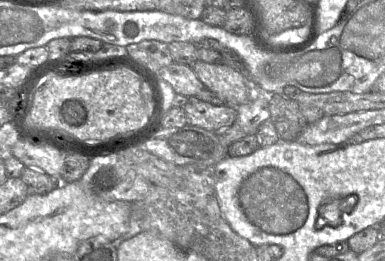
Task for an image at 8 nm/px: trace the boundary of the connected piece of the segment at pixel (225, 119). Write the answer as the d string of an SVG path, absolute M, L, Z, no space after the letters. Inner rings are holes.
M196 96L188 97L183 107L187 124L206 129L208 131L222 131L236 121L236 107L229 105L216 106L198 99Z

